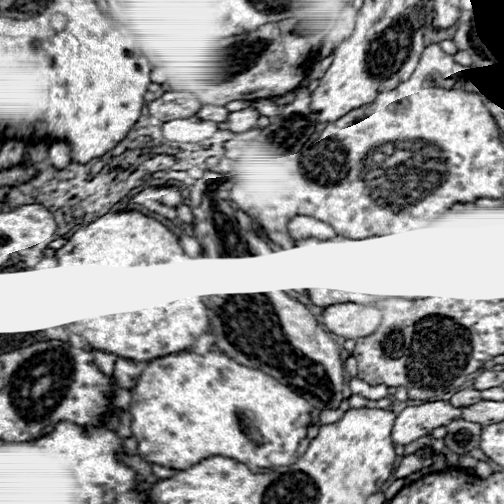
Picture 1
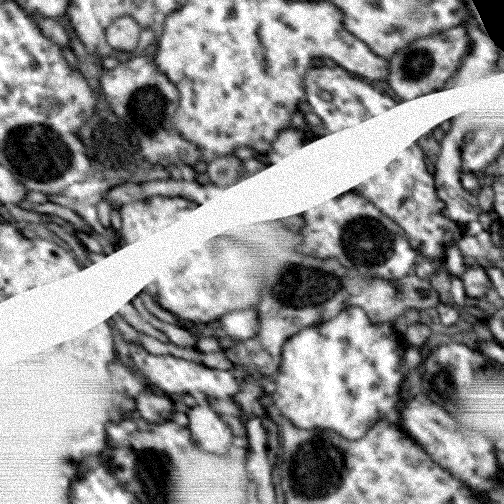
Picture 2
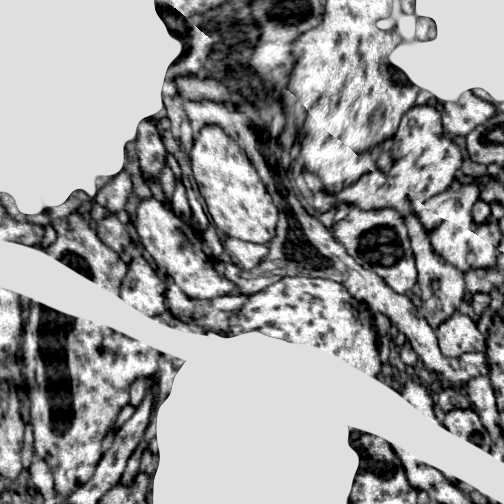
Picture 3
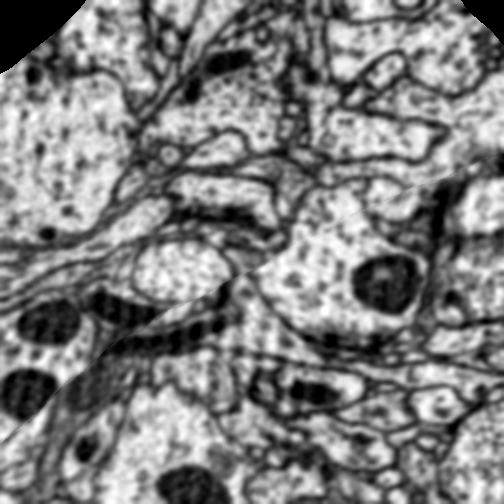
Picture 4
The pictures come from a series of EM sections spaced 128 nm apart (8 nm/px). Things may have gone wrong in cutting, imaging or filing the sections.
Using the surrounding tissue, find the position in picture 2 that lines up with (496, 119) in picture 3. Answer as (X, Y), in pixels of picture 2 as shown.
(396, 56)

